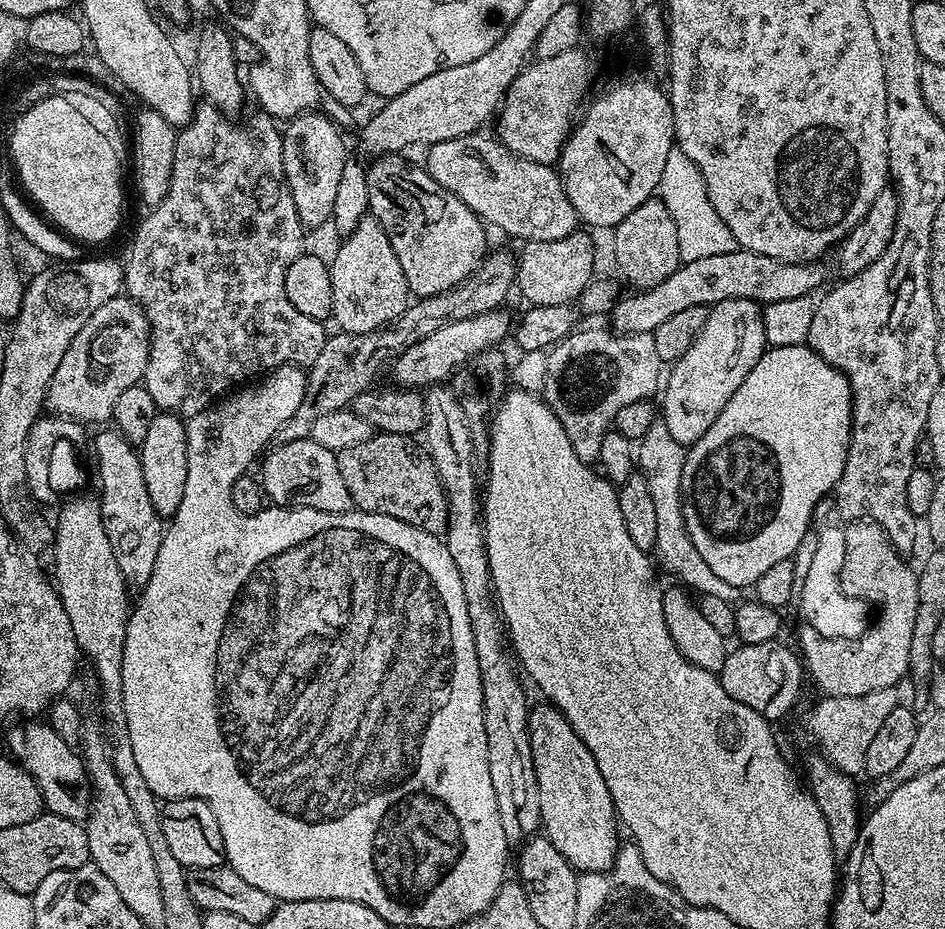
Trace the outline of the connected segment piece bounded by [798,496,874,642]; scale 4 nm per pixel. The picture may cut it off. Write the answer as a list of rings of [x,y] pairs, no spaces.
[[[830,496],[819,500],[812,515],[812,534],[816,536],[816,546],[808,562],[806,574],[802,576],[798,592],[798,604],[807,627],[822,634],[827,640],[851,642],[865,636],[874,623],[874,608],[867,600],[857,600],[844,592],[840,575],[846,562],[845,525],[840,524],[837,501]]]

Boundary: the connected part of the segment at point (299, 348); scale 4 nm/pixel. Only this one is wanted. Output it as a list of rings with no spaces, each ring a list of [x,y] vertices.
[[[197,103],[196,111],[192,114],[192,121],[183,125],[176,133],[174,170],[170,170],[170,190],[166,190],[166,198],[162,198],[162,202],[154,205],[149,211],[152,213],[137,226],[136,233],[132,236],[132,245],[128,248],[128,261],[125,259],[122,264],[123,291],[129,300],[139,304],[146,314],[152,331],[152,341],[148,347],[148,361],[142,383],[146,390],[150,390],[150,398],[154,398],[159,411],[173,412],[181,418],[198,414],[209,404],[221,399],[229,390],[261,374],[267,374],[273,368],[283,368],[285,364],[294,364],[297,368],[309,369],[321,353],[322,346],[326,345],[330,335],[329,329],[324,329],[325,325],[321,321],[306,318],[306,314],[299,312],[290,303],[290,298],[286,298],[286,270],[290,270],[290,262],[294,262],[294,258],[305,255],[306,229],[304,223],[298,218],[298,210],[294,206],[290,186],[284,181],[284,163],[282,162],[284,138],[281,129],[277,121],[263,110],[256,110],[256,113],[245,124],[235,124],[232,120],[235,119],[219,112],[213,104]]]

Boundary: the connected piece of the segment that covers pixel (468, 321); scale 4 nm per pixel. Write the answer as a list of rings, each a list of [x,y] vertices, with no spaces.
[[[503,307],[478,314],[476,317],[450,321],[440,330],[434,331],[428,338],[410,346],[390,365],[390,371],[397,385],[413,390],[427,390],[441,382],[447,381],[457,370],[465,367],[483,352],[500,346],[504,339],[509,339],[514,328],[514,316]]]

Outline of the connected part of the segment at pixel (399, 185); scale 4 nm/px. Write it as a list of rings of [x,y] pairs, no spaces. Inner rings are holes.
[[[387,155],[373,159],[366,170],[370,175],[368,210],[371,219],[377,220],[382,230],[386,230],[394,254],[398,254],[398,262],[404,264],[404,273],[410,282],[413,297],[421,298],[450,291],[479,270],[490,248],[488,236],[484,233],[486,225],[462,201],[456,197],[446,198],[444,188],[438,186],[423,167],[411,168],[403,164],[400,158]]]

